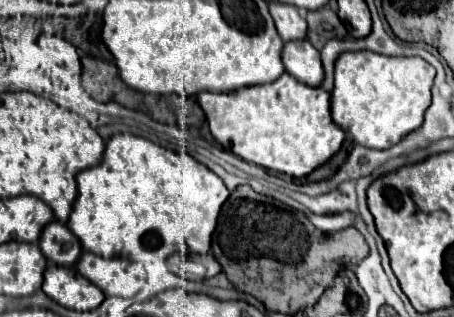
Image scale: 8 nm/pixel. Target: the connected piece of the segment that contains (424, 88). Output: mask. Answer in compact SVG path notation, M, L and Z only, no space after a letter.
M344 52L334 64L334 90L330 94L332 120L350 134L356 144L368 148L390 148L402 140L410 130L422 124L424 112L430 106L430 88L434 80L434 66L418 56L382 56L376 52Z

